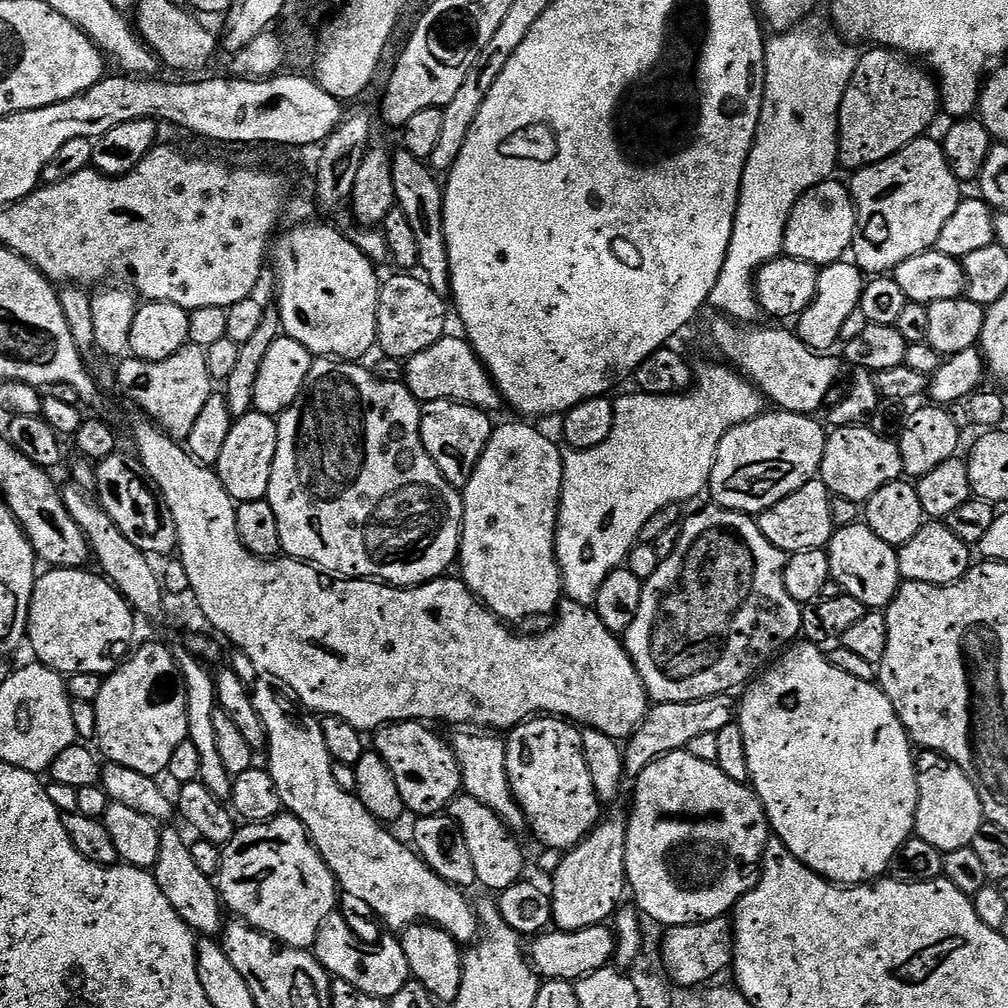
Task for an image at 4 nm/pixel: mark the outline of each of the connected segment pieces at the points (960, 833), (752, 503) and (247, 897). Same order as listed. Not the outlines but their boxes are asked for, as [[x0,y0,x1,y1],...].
[[915,750,986,853],[710,410,826,514],[218,814,338,949]]

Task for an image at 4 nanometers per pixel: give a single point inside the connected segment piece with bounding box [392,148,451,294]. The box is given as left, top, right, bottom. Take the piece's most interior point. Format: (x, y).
(418, 194)

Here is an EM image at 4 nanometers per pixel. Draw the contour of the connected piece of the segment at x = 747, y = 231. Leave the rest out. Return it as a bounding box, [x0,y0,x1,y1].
[708,30,858,322]

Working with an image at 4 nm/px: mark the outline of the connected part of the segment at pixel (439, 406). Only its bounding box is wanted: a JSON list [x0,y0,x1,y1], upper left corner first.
[420,400,494,485]

